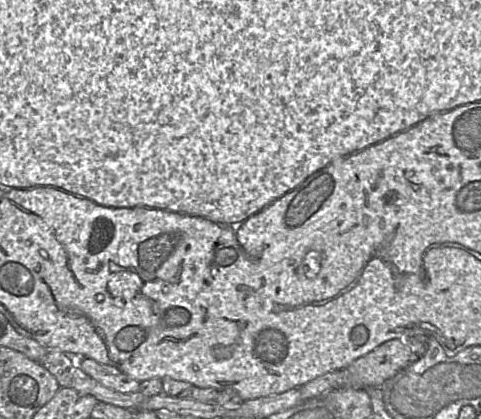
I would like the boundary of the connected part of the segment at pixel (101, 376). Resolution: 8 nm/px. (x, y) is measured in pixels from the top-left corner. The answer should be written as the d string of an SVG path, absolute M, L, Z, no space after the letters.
M78 358L79 367L102 386L119 393L139 391L140 382L130 378L117 368L101 364L90 358Z

